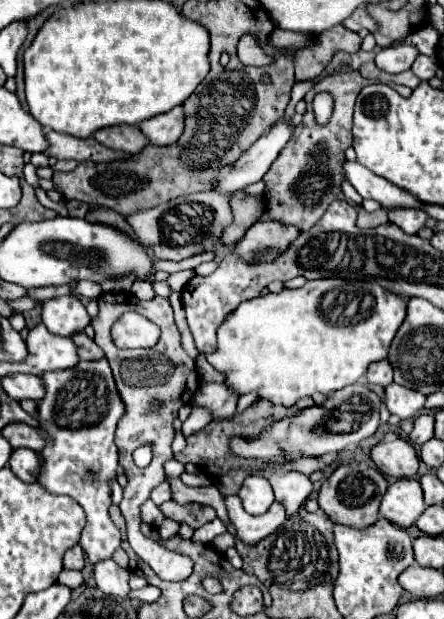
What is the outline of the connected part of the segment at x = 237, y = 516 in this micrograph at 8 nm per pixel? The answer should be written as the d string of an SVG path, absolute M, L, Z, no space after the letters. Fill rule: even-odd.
M227 496L225 506L227 506L233 526L237 528L239 538L245 540L245 544L257 544L257 540L263 540L265 536L275 532L287 518L285 508L279 502L273 502L271 508L261 516L247 514L241 506L239 496Z

